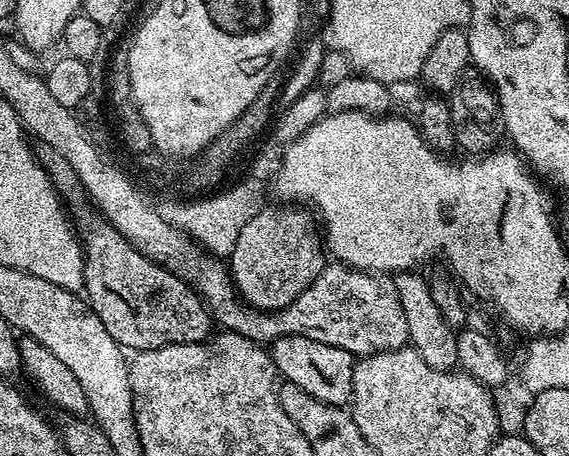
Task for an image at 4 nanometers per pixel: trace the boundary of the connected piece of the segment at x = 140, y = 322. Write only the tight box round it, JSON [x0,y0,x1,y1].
[33,142,212,352]

